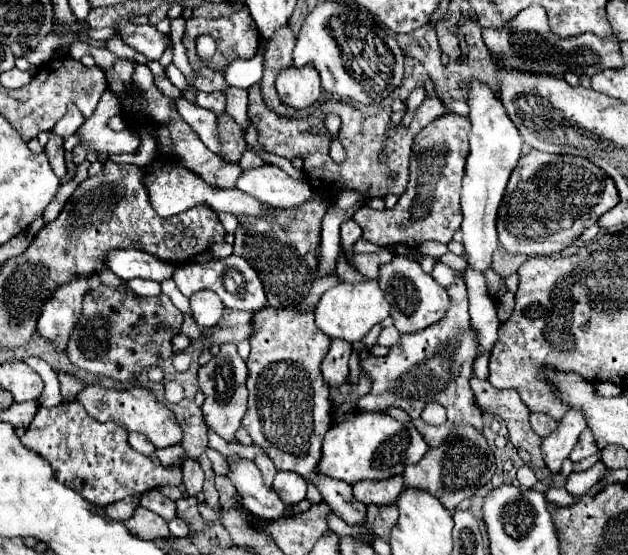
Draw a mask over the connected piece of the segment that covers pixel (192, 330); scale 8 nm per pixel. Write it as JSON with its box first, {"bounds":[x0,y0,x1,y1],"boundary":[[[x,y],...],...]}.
{"bounds":[180,316,204,342],"boundary":[[[186,316],[186,318],[184,318],[184,324],[182,324],[180,332],[182,332],[186,338],[190,338],[192,342],[196,342],[196,340],[202,340],[202,338],[204,338],[204,332],[200,334],[200,330],[198,330],[198,326],[196,326],[194,318],[190,318],[190,316]]]}

